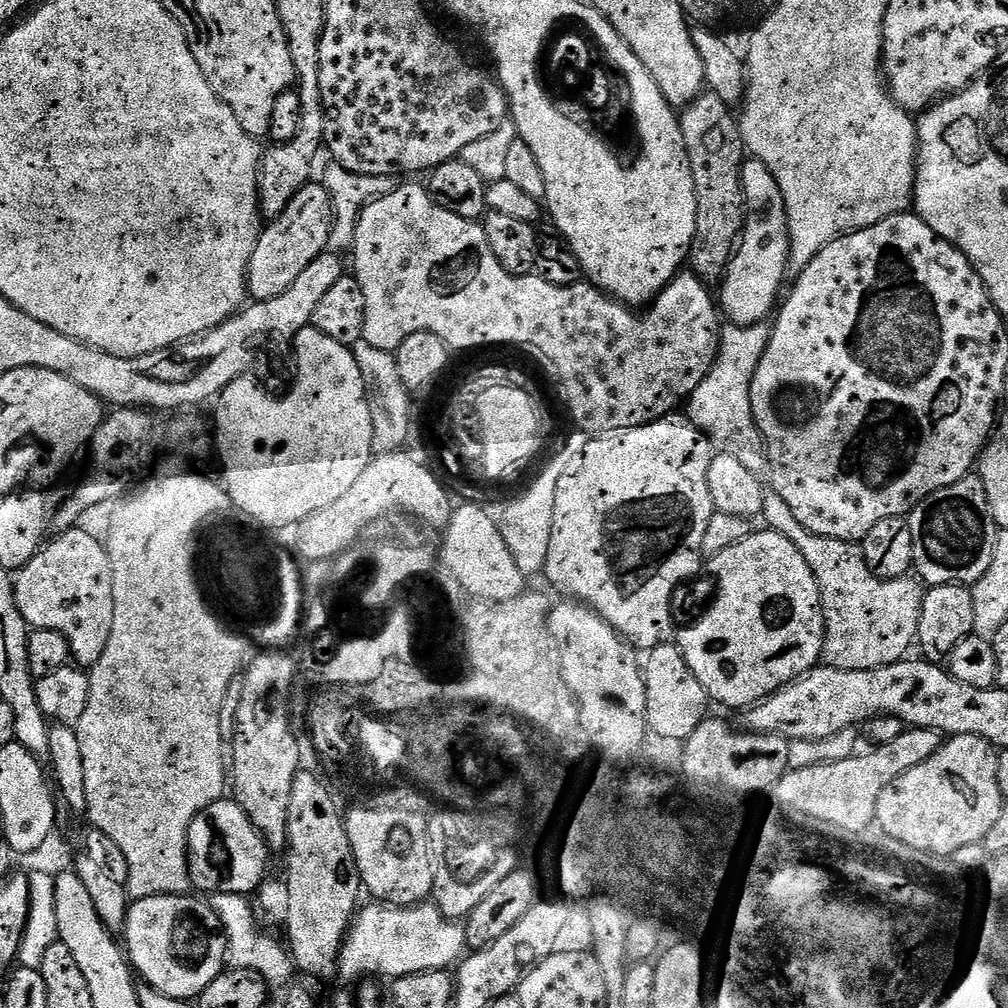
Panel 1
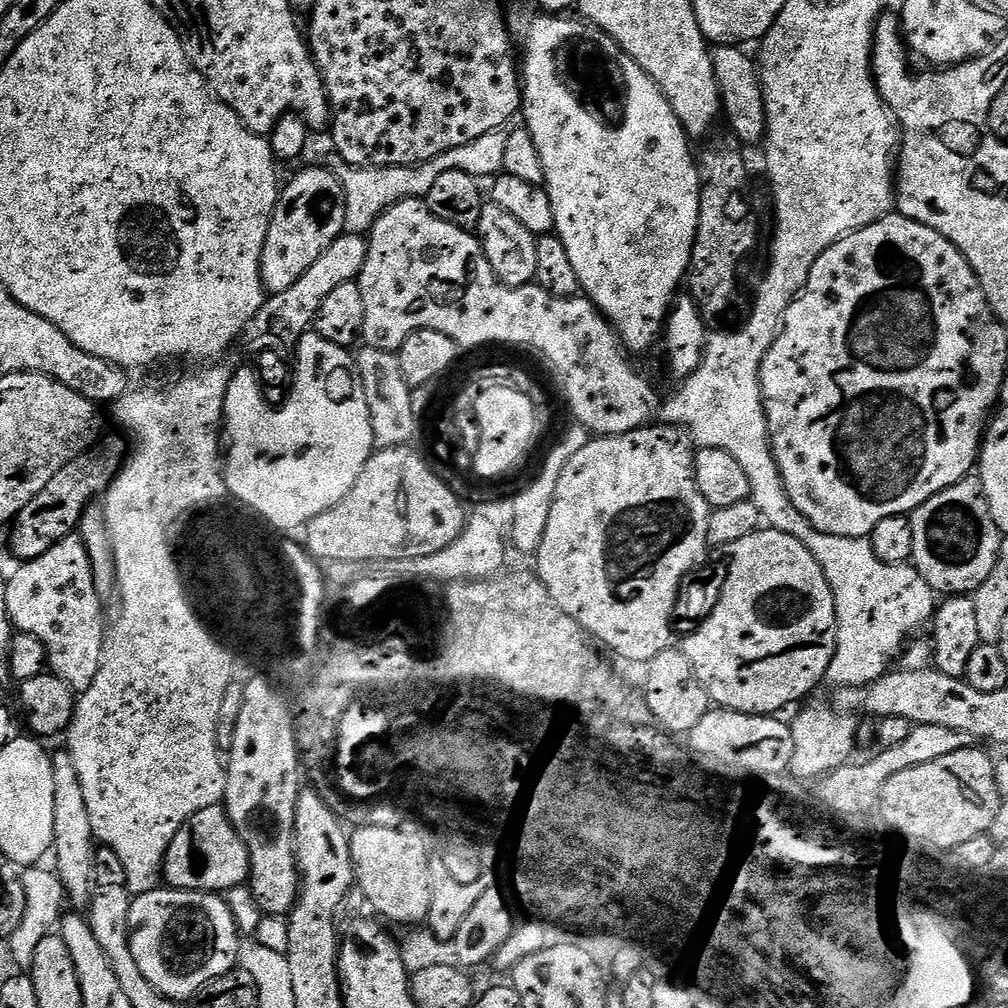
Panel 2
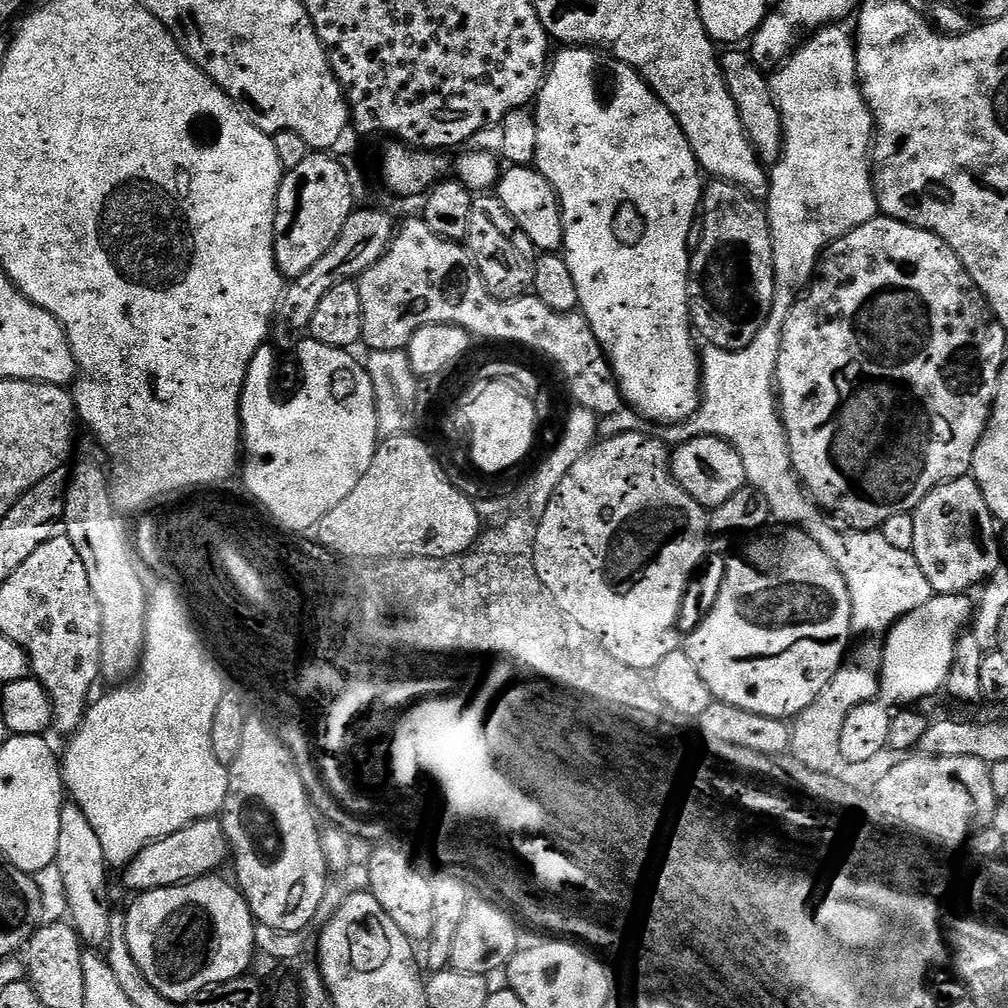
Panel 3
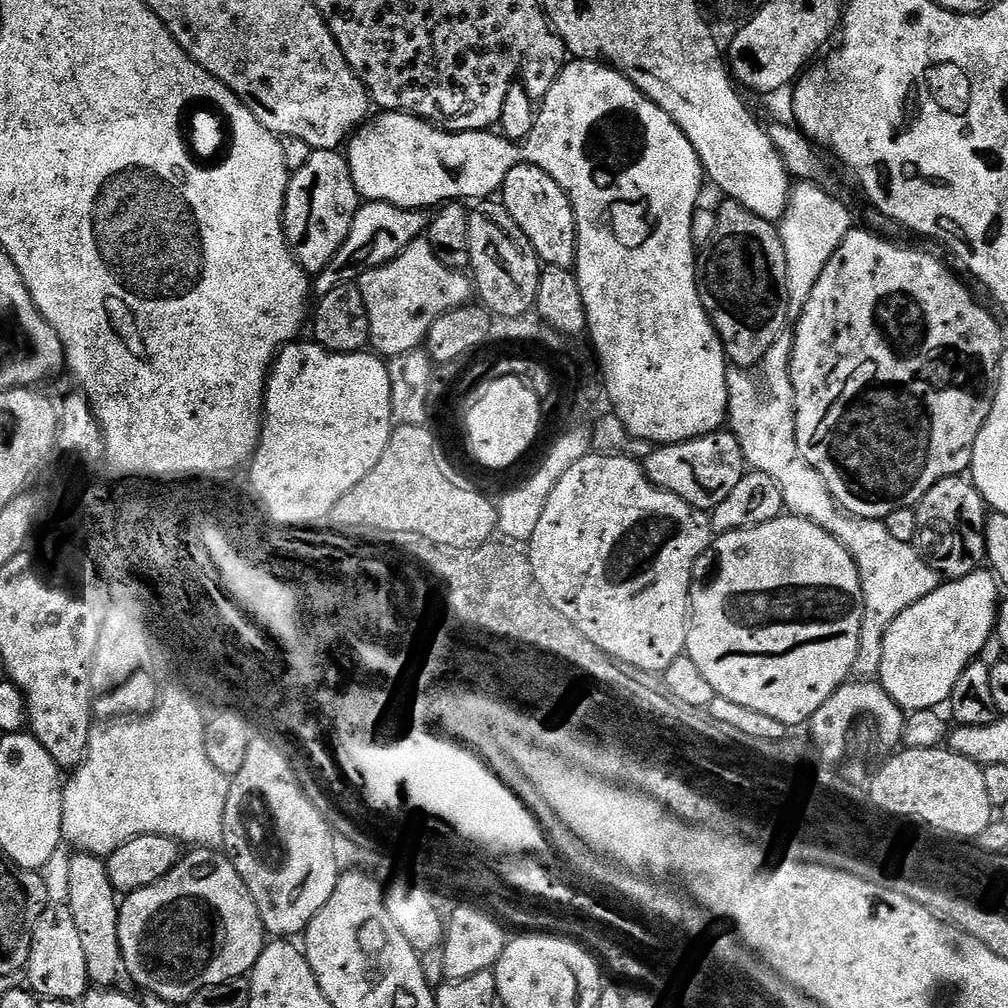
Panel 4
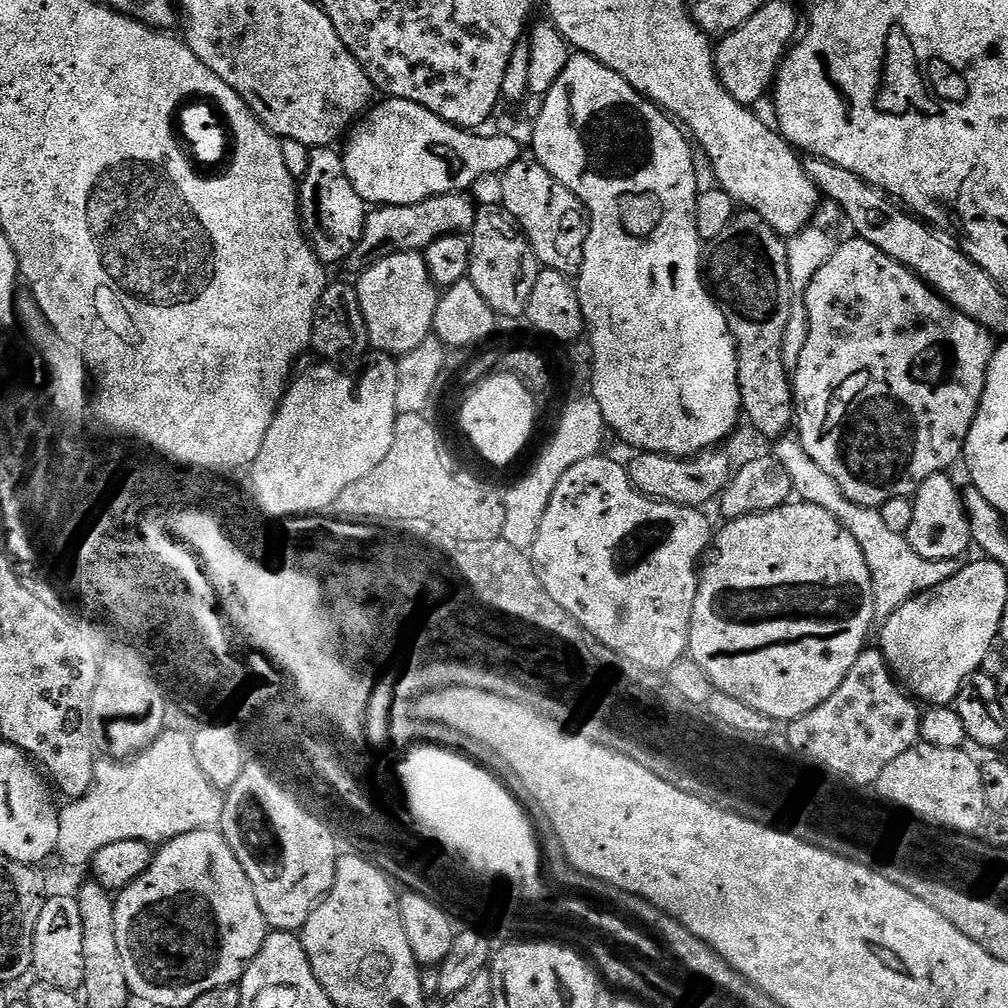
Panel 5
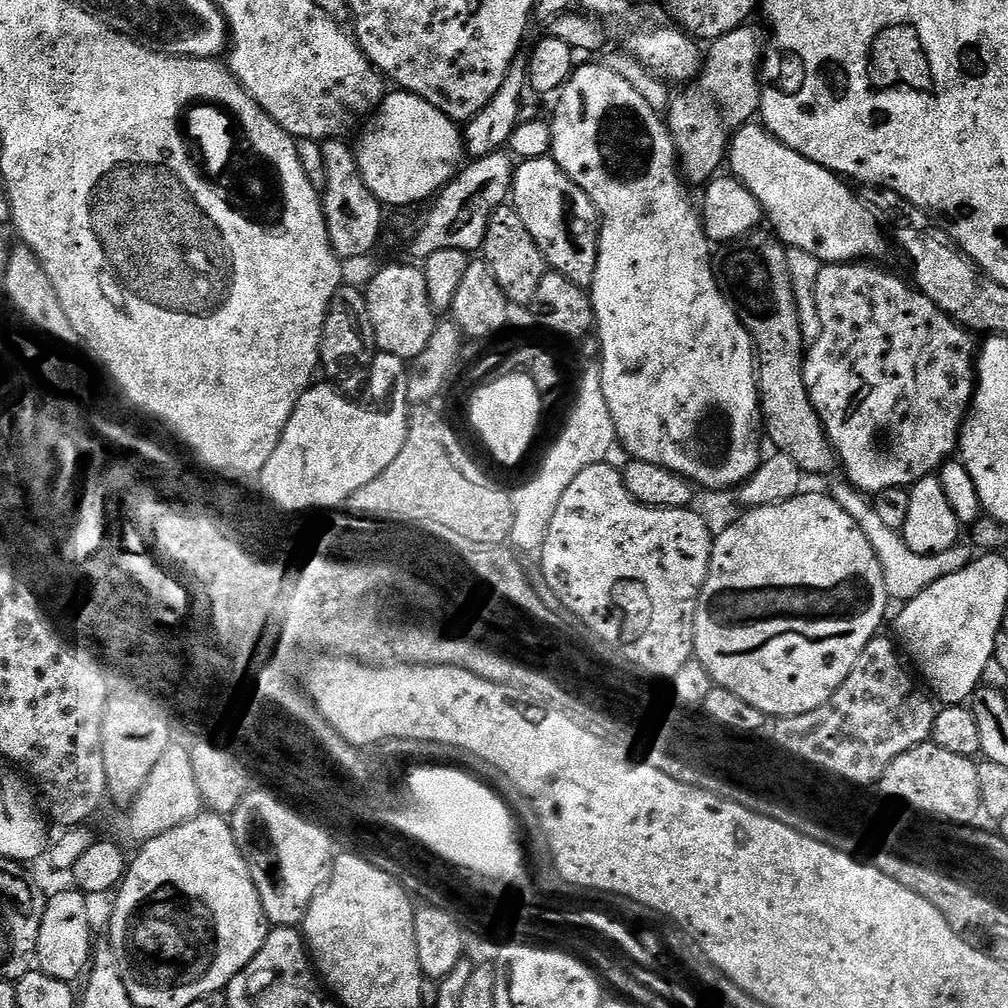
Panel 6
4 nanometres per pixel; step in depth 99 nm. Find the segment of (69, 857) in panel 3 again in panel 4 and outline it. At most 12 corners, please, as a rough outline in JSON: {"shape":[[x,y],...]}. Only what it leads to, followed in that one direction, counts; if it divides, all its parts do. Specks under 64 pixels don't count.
{"shape":[[101,857],[70,860],[67,901],[86,974],[124,972],[118,894]]}

